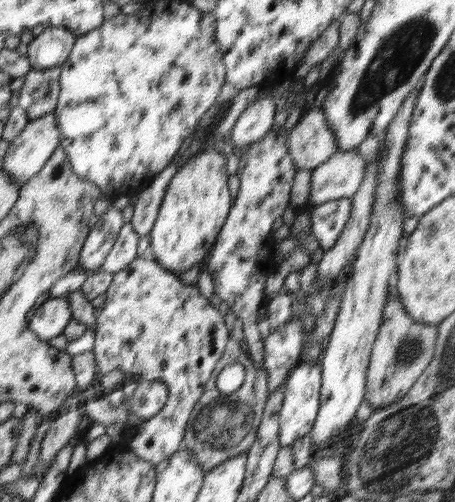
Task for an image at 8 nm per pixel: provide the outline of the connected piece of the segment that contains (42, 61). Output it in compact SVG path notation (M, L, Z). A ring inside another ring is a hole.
M63 26L45 28L28 43L26 56L35 70L61 66L69 57L77 38Z

